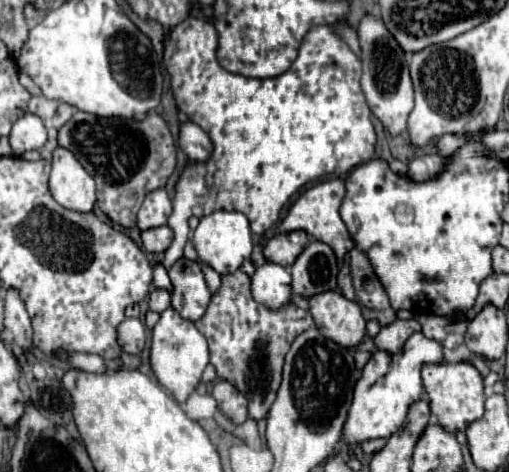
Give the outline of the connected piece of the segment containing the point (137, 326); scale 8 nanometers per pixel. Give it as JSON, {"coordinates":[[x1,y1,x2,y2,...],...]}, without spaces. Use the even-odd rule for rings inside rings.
{"coordinates":[[124,319,118,327,118,341,126,353,138,355,146,345,146,331,140,319]]}

